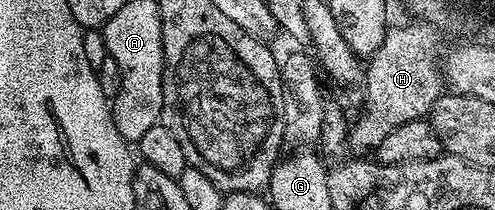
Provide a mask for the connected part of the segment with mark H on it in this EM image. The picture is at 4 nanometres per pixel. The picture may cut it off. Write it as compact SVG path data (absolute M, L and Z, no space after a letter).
M420 20L411 25L415 26L392 25L366 63L361 83L363 111L355 127L349 130L350 145L367 150L363 152L374 151L381 140L393 132L393 128L401 128L401 124L409 120L426 119L435 101L444 93L444 75L440 63L435 63L439 54L439 38L435 35L434 25Z

